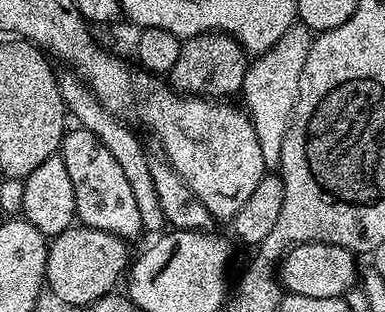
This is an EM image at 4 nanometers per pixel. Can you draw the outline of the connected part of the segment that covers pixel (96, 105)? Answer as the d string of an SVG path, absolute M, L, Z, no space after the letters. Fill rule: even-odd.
M62 73L58 77L57 83L61 89L61 95L65 101L66 111L70 115L77 117L76 125L82 130L89 130L115 156L123 168L124 174L127 175L127 181L131 183L131 192L135 195L135 204L139 207L139 220L146 231L150 230L150 235L157 236L166 229L167 223L163 214L163 207L159 204L159 196L155 193L155 183L151 180L151 164L149 163L150 151L145 151L143 143L137 139L137 134L133 130L128 130L124 126L122 119L111 113L97 99L95 92L91 90L88 83L82 81L76 73Z

